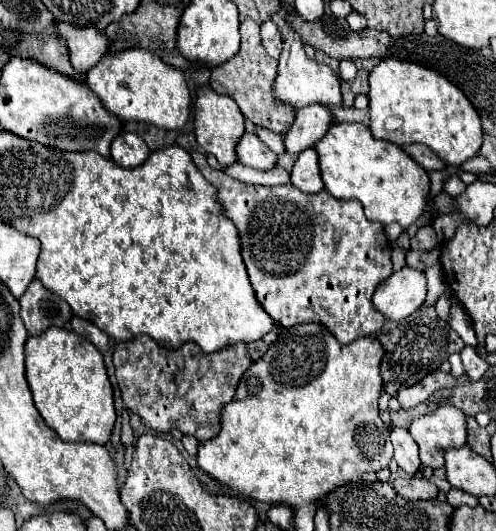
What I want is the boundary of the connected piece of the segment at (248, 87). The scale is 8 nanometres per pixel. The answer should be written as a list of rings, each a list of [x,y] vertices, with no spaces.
[[[247,17],[245,21],[241,21],[239,53],[225,65],[211,69],[209,87],[219,95],[229,95],[231,99],[235,99],[235,103],[239,105],[243,115],[247,119],[251,119],[257,127],[265,127],[273,133],[287,135],[295,121],[295,109],[273,95],[275,79],[277,79],[277,61],[265,53],[265,49],[261,45],[261,37],[259,37],[259,25]]]

